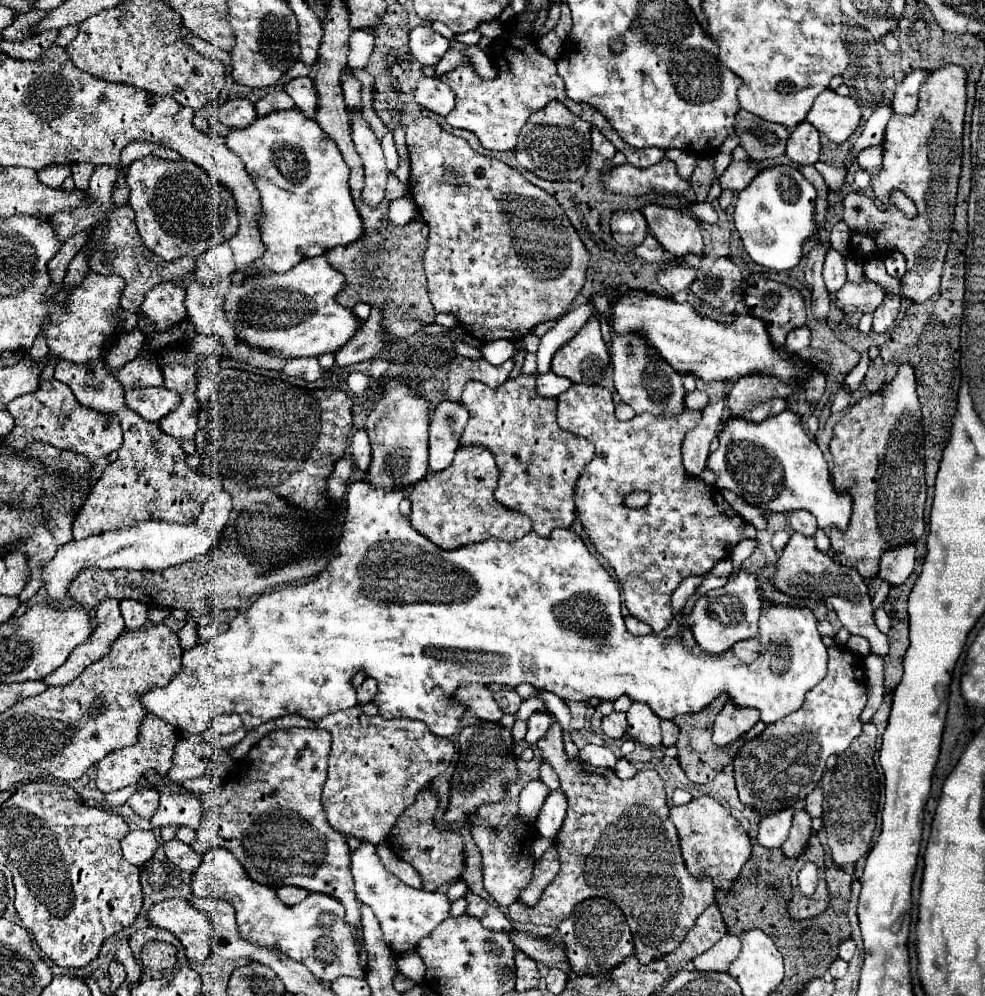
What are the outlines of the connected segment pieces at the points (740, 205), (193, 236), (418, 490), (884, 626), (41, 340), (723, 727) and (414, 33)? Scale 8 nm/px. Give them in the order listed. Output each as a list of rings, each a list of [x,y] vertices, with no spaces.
[[[792,165],[764,169],[754,181],[738,193],[734,205],[734,225],[750,259],[774,271],[794,269],[802,259],[804,243],[818,231],[814,221],[818,191]]]
[[[144,157],[128,165],[126,185],[130,189],[130,205],[136,213],[136,227],[146,249],[164,261],[178,257],[196,259],[206,247],[224,243],[238,229],[238,215],[234,213],[234,199],[226,189],[214,185],[198,165],[190,161],[164,161],[158,157]]]
[[[464,447],[458,449],[452,465],[444,471],[438,473],[428,473],[422,481],[410,487],[410,501],[412,501],[412,513],[410,513],[410,523],[412,527],[422,533],[426,539],[434,541],[442,549],[458,549],[470,543],[480,543],[486,539],[504,539],[504,541],[514,541],[522,539],[526,533],[532,531],[530,517],[518,513],[518,511],[508,511],[506,507],[498,505],[494,501],[494,489],[498,483],[498,467],[488,449],[482,447]]]
[[[880,606],[874,612],[874,618],[875,618],[875,622],[879,630],[887,634],[890,628],[890,617],[888,617],[888,614],[885,612],[882,606]]]
[[[38,335],[38,341],[34,341],[34,345],[32,345],[32,349],[28,351],[26,357],[40,361],[40,359],[44,359],[48,353],[50,353],[50,349],[48,349],[48,341],[46,341],[46,337],[44,337],[44,335]]]
[[[730,701],[724,705],[720,715],[714,721],[712,743],[716,747],[728,747],[738,741],[758,723],[758,709],[734,709]]]
[[[422,25],[410,31],[410,49],[422,65],[436,65],[450,49],[450,41],[432,31],[432,27]]]

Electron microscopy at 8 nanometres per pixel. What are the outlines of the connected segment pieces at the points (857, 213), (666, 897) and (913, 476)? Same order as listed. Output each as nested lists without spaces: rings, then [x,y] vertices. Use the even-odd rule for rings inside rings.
[[[946,65],[932,71],[920,87],[916,113],[894,115],[888,121],[882,143],[884,163],[870,183],[872,195],[884,205],[884,210],[876,210],[874,201],[864,197],[862,191],[854,191],[844,197],[844,223],[850,227],[850,255],[864,261],[870,255],[880,257],[900,251],[906,259],[906,273],[900,279],[900,297],[914,303],[924,303],[930,295],[938,293],[940,287],[962,165],[964,107],[966,71],[958,65]],[[892,191],[902,191],[908,199],[912,199],[918,209],[918,217],[906,217],[892,203]]]
[[[555,721],[546,731],[546,735],[538,741],[538,747],[542,749],[544,761],[556,771],[561,789],[568,797],[568,813],[554,841],[560,853],[560,875],[556,875],[556,879],[546,887],[536,905],[528,907],[520,901],[514,901],[508,907],[512,921],[558,927],[560,921],[566,919],[570,911],[574,911],[572,907],[576,903],[600,895],[612,899],[626,915],[634,937],[634,957],[642,965],[648,965],[650,961],[672,953],[682,943],[686,933],[694,927],[696,919],[704,913],[704,909],[714,903],[716,889],[708,877],[690,877],[682,861],[682,853],[678,849],[678,831],[668,819],[664,781],[654,769],[638,771],[638,775],[634,775],[630,781],[622,781],[618,779],[618,775],[588,771],[584,763],[570,761],[566,757],[561,727]]]
[[[902,363],[896,377],[882,391],[862,397],[844,413],[834,427],[830,451],[834,457],[834,487],[838,493],[848,493],[852,497],[852,517],[846,531],[830,527],[828,537],[832,541],[832,555],[840,565],[854,567],[864,579],[872,579],[878,575],[880,557],[886,549],[916,543],[924,535],[924,425],[916,393],[914,367],[910,363]]]

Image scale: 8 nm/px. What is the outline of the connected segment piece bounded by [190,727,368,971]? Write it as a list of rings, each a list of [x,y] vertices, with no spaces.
[[[292,727],[292,729],[278,729],[278,731],[270,731],[258,745],[254,745],[248,755],[244,757],[242,767],[240,761],[234,765],[234,769],[230,771],[230,775],[224,779],[224,787],[216,787],[218,795],[212,795],[210,793],[198,793],[198,799],[202,801],[202,821],[200,821],[200,827],[196,829],[196,839],[194,843],[190,845],[196,853],[206,853],[210,849],[216,849],[216,847],[224,847],[228,849],[230,853],[234,853],[234,857],[244,865],[246,873],[254,879],[254,881],[260,881],[264,885],[270,885],[272,889],[276,889],[278,885],[298,885],[302,889],[308,889],[312,893],[324,893],[324,895],[330,895],[334,899],[338,899],[344,907],[346,907],[346,923],[350,927],[356,929],[356,945],[358,945],[358,953],[360,953],[360,967],[366,971],[368,969],[368,953],[364,949],[364,939],[362,939],[362,921],[360,921],[360,903],[356,899],[356,893],[354,893],[354,879],[352,879],[352,871],[350,871],[350,849],[348,849],[348,843],[346,843],[346,837],[342,837],[340,833],[336,833],[332,829],[332,825],[328,823],[326,819],[326,813],[324,813],[324,807],[322,807],[322,785],[326,781],[326,769],[328,769],[328,753],[330,753],[330,733],[326,733],[324,729],[318,729],[318,727],[308,727],[308,729],[298,729],[298,727]]]

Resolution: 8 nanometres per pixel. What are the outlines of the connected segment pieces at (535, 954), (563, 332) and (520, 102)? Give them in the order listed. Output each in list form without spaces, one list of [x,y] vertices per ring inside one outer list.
[[[510,931],[510,941],[516,949],[524,951],[528,957],[532,957],[538,963],[546,963],[548,967],[558,967],[566,975],[572,975],[568,957],[566,957],[566,945],[556,943],[550,937],[536,937],[528,931]]]
[[[582,303],[556,321],[556,325],[540,339],[540,347],[536,351],[538,373],[550,371],[550,361],[552,361],[554,353],[584,327],[584,323],[590,319],[590,315],[592,315],[590,303]]]
[[[506,27],[504,33],[492,41],[490,55],[498,69],[498,77],[492,81],[482,81],[474,73],[472,65],[460,65],[458,69],[440,77],[440,81],[446,83],[456,93],[456,107],[446,117],[448,125],[472,131],[480,139],[480,145],[484,149],[492,149],[492,151],[514,149],[518,133],[524,127],[524,123],[528,121],[528,117],[534,115],[536,111],[544,109],[550,101],[560,101],[576,117],[598,127],[600,133],[616,147],[616,151],[626,155],[626,161],[630,165],[634,165],[638,169],[646,169],[646,167],[660,163],[666,157],[662,149],[630,149],[630,145],[626,145],[622,141],[622,137],[618,137],[618,133],[614,133],[614,129],[610,129],[608,121],[596,109],[590,109],[590,105],[574,105],[566,97],[562,79],[556,73],[556,63],[538,51],[538,47],[534,43],[534,31],[530,35],[516,37],[512,27]]]

